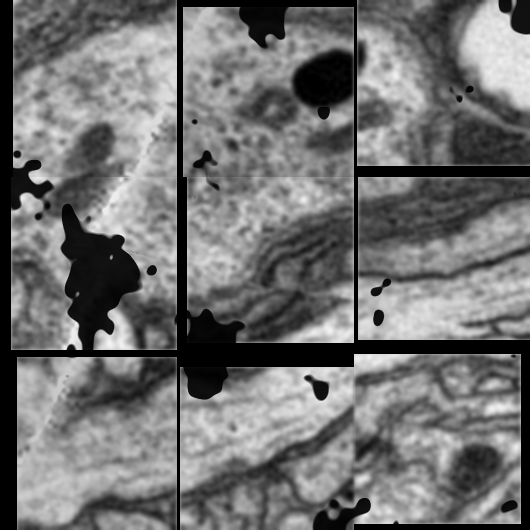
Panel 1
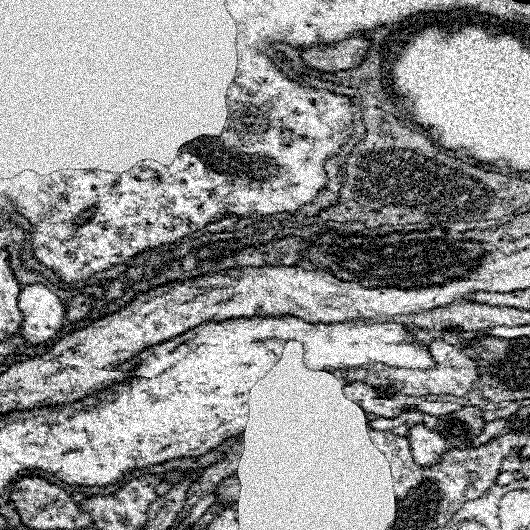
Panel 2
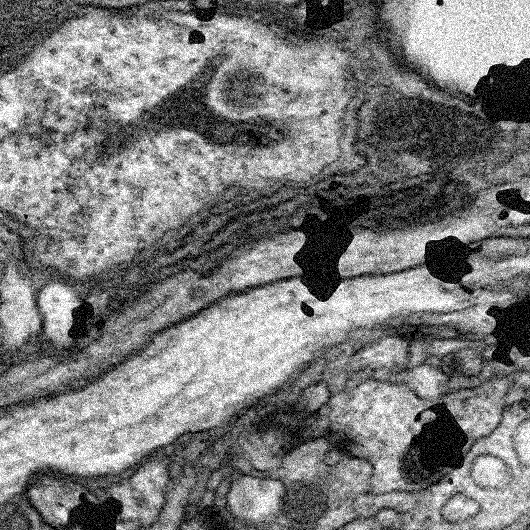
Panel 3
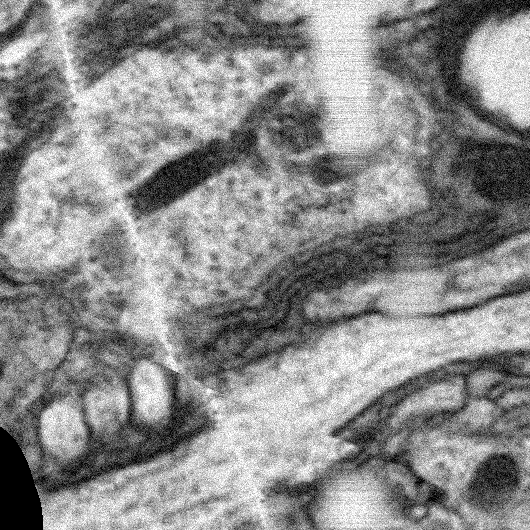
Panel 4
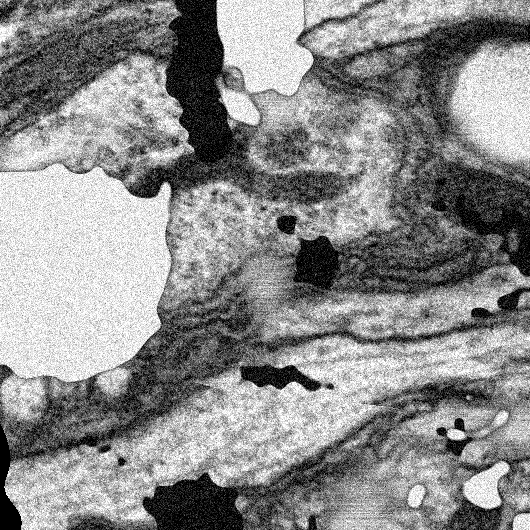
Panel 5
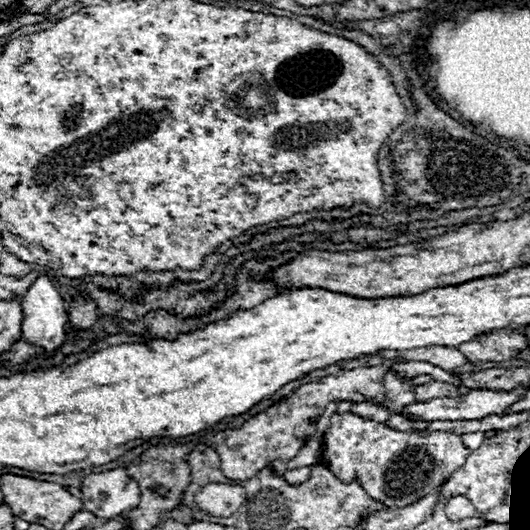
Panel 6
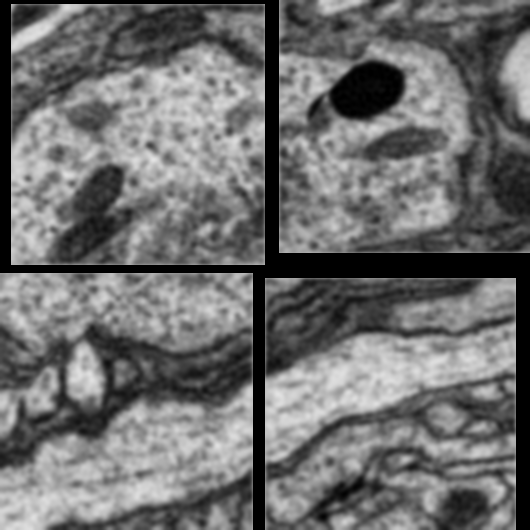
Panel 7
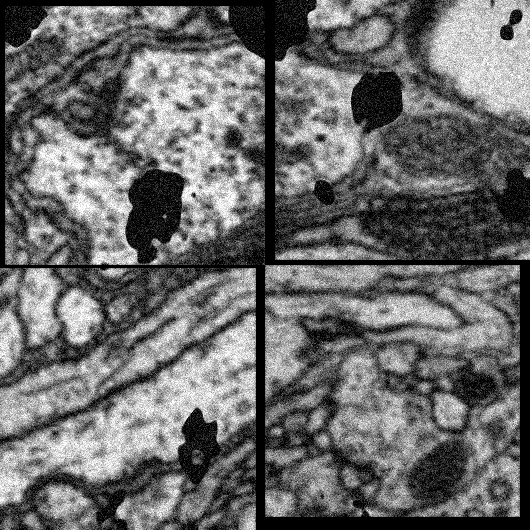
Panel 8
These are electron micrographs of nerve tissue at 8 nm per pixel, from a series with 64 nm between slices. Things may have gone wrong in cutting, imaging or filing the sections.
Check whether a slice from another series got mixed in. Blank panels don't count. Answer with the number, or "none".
none

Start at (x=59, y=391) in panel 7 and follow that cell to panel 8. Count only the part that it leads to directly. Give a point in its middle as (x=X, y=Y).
(x=39, y=291)

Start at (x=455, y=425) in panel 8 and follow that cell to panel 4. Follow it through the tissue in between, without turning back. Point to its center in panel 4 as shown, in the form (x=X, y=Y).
(x=477, y=416)

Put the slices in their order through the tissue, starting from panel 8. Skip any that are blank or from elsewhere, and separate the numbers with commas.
8, 2, 3, 5, 4, 6, 1, 7

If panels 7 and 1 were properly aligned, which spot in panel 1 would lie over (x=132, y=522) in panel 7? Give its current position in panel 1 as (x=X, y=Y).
(x=172, y=498)

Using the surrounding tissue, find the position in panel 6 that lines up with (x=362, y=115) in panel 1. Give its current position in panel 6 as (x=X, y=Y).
(x=341, y=127)

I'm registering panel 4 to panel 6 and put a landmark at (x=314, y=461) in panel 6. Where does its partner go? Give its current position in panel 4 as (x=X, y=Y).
(x=432, y=497)

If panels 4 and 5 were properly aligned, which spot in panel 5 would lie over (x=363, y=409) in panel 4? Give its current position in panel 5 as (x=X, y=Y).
(x=354, y=433)

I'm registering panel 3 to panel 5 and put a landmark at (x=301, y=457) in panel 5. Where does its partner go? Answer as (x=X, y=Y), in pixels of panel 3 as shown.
(x=254, y=398)

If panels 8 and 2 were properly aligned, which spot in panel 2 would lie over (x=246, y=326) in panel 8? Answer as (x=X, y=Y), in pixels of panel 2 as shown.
(x=206, y=332)

